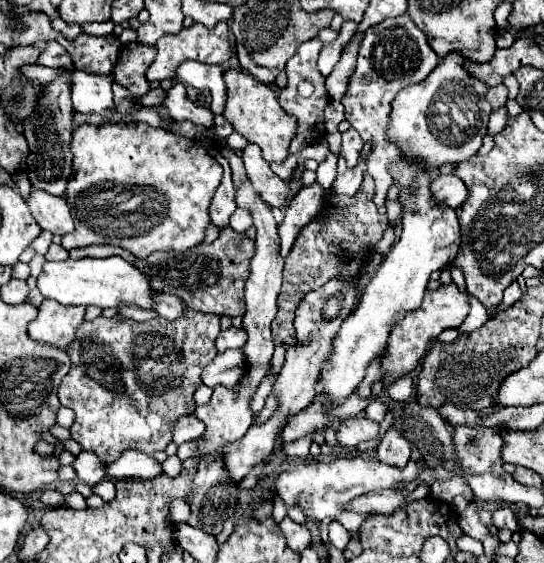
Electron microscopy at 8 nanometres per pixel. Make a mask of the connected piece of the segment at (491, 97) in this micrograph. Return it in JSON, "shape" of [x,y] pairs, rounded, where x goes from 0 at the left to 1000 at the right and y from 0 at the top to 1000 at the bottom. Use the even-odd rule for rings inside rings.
{"shape":[[[917,149],[910,156],[899,156],[895,160],[895,178],[899,178],[899,185],[903,185],[906,195],[928,188],[928,181],[932,181],[932,153]]]}

